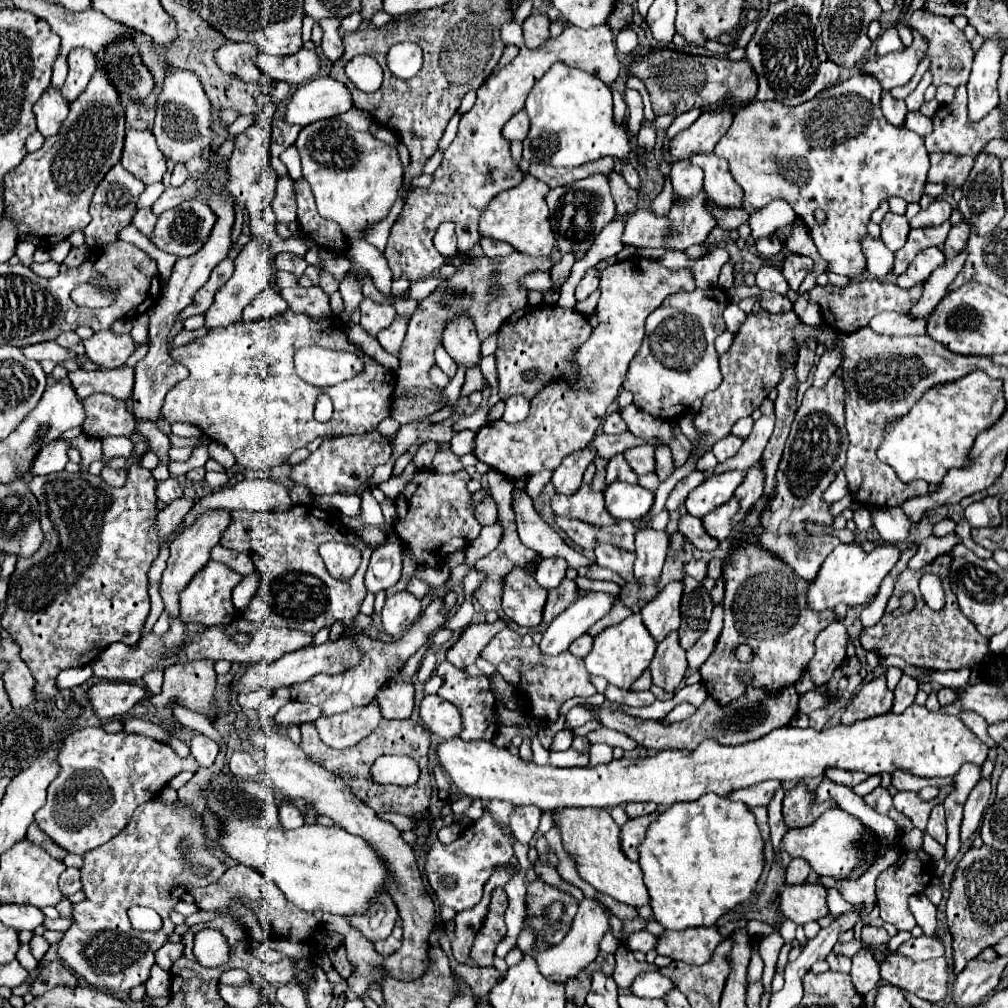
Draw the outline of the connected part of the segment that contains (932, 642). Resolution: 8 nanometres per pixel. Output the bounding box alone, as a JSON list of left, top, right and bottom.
[860,554,990,670]

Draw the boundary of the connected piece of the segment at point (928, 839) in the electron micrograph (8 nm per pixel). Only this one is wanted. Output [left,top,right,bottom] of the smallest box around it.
[922,834,944,860]

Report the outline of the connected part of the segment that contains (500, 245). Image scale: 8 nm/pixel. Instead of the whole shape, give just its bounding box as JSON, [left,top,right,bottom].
[480,240,514,258]

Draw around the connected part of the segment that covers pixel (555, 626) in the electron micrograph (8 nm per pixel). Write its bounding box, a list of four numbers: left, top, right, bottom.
[540,592,616,654]

